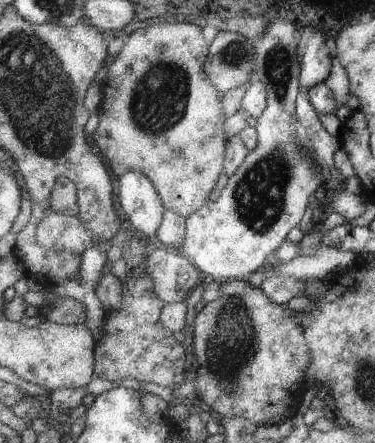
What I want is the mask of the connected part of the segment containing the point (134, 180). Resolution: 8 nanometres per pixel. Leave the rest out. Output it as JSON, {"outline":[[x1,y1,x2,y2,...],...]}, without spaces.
{"outline":[[128,172,119,180,118,199,129,222,139,233,156,241,166,206,149,177]]}

